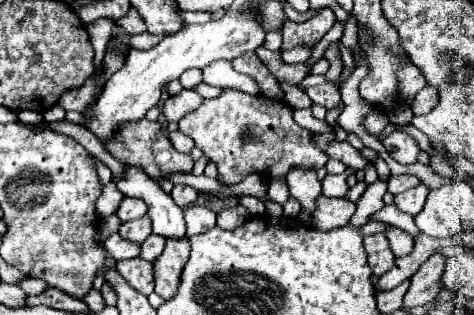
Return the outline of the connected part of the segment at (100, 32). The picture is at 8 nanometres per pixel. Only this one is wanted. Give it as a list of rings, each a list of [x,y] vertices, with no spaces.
[[[99,17],[97,21],[87,25],[91,43],[93,43],[93,49],[95,49],[95,67],[97,69],[101,67],[101,61],[103,61],[103,55],[105,55],[105,47],[109,43],[109,39],[113,37],[113,25],[115,23],[111,19],[107,19],[107,17]]]

